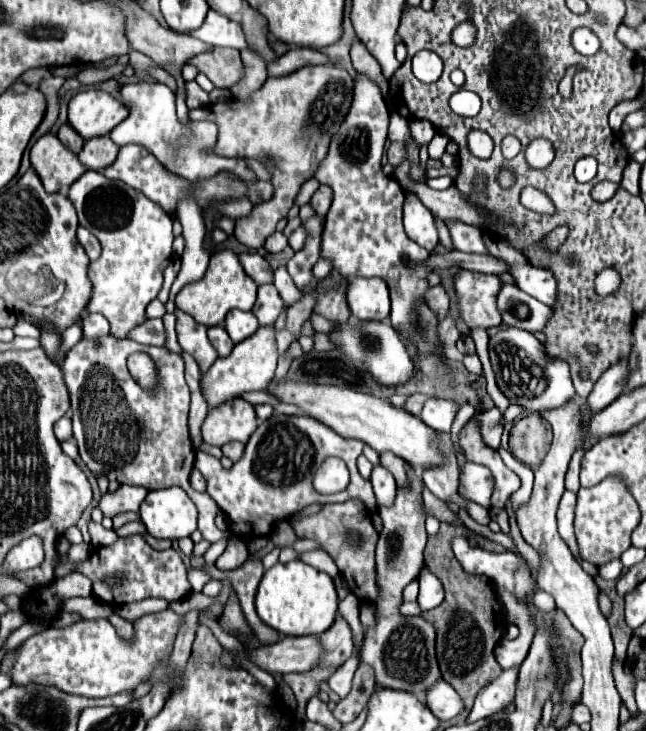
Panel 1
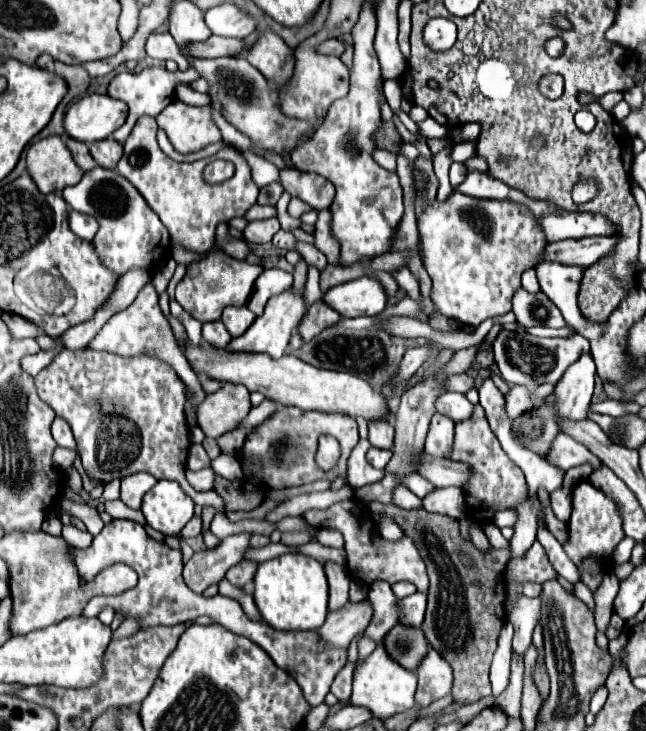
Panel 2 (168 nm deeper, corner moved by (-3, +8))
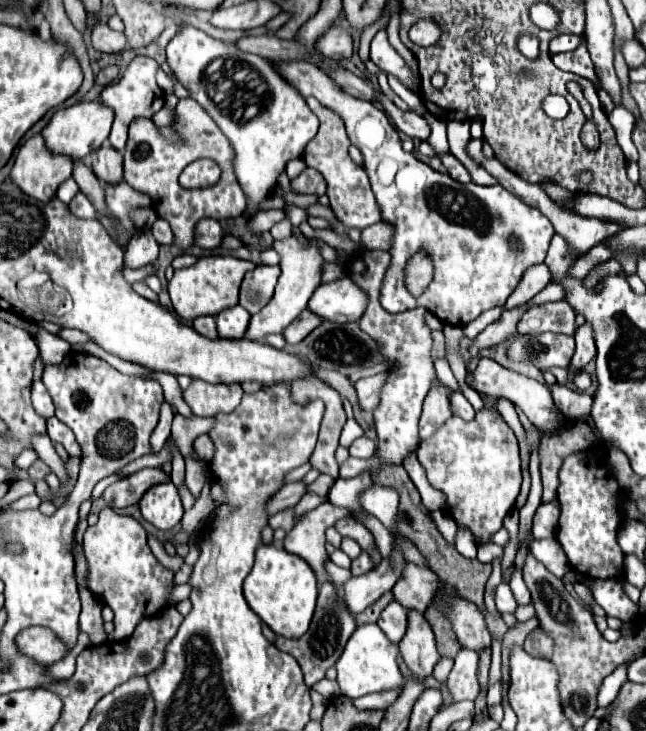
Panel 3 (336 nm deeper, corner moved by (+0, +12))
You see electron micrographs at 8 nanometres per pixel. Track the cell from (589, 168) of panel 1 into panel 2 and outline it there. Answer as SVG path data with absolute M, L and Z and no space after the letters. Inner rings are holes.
M581 110L575 115L575 123L577 127L585 132L591 132L596 125L596 118L587 110Z

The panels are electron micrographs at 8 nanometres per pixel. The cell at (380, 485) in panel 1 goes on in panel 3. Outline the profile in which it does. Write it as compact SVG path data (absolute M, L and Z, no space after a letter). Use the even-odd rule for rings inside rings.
M367 436L357 438L357 440L349 446L349 454L355 456L355 458L371 458L371 456L375 454L375 450L377 450L377 444L375 444L371 438L367 438Z

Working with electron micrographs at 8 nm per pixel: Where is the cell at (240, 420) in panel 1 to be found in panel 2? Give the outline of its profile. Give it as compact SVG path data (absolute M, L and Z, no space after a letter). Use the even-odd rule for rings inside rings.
M224 384L218 392L208 394L198 406L198 426L208 438L220 438L226 432L236 430L250 408L250 392L244 386Z

